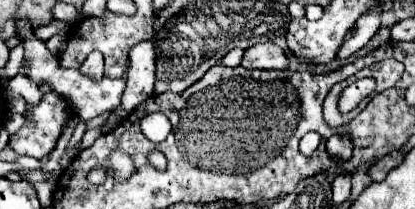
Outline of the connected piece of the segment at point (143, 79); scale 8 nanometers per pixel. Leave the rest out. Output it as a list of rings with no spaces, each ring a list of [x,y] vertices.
[[[141,41],[129,51],[129,69],[127,69],[127,87],[123,93],[123,109],[119,113],[111,113],[107,119],[105,133],[111,131],[135,105],[143,103],[147,97],[153,95],[155,83],[155,47],[153,41]]]

